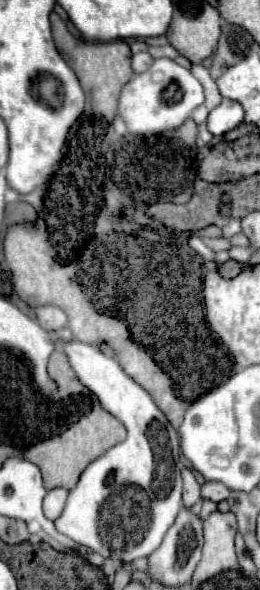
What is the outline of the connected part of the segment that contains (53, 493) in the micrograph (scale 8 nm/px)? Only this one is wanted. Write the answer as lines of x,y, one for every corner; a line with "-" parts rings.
52,488
46,498
44,498
44,516
48,520
56,520
64,508
64,502
66,502
66,496
68,496
68,490
64,488

